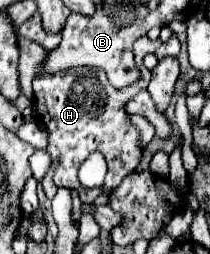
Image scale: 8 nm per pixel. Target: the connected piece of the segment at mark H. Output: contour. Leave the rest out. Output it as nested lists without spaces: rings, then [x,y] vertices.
[[[147,36],[139,38],[133,44],[135,62],[141,70],[141,80],[135,86],[115,90],[105,72],[99,72],[97,68],[75,68],[75,74],[53,74],[53,76],[41,76],[33,80],[33,96],[35,96],[35,114],[39,122],[45,126],[49,132],[49,144],[47,152],[53,160],[53,164],[59,164],[59,168],[53,174],[55,186],[67,186],[79,192],[81,202],[91,204],[101,190],[99,188],[83,188],[77,180],[77,168],[81,162],[95,150],[99,150],[105,160],[107,160],[107,176],[105,176],[105,186],[107,188],[117,188],[121,180],[135,172],[141,160],[141,148],[137,146],[135,138],[135,126],[131,124],[125,104],[131,100],[139,90],[147,88],[151,72],[143,66],[143,56],[155,52],[161,46],[161,40],[149,40]]]

